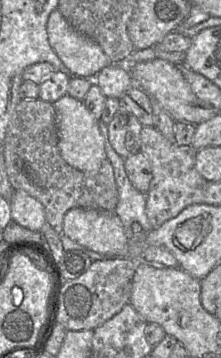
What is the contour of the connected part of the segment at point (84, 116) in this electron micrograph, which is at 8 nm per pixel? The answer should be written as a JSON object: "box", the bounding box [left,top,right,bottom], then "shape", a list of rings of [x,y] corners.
{"box":[53,94,107,172],"shape":[[[68,94],[53,103],[58,134],[58,149],[67,164],[82,172],[97,172],[107,159],[105,141],[99,128],[99,120],[87,109],[83,101]]]}

